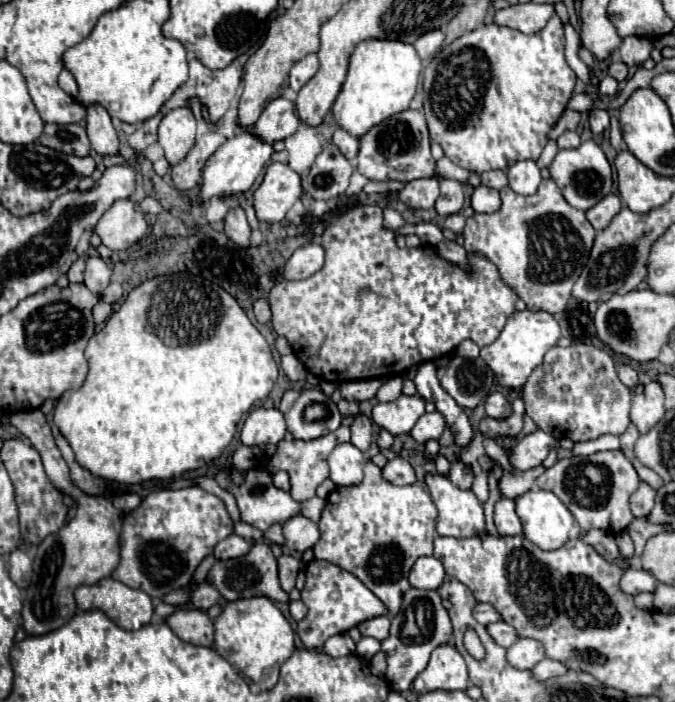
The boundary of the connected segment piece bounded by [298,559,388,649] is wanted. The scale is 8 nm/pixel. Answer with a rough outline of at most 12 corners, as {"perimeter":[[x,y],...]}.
{"perimeter":[[328,561],[306,567],[298,635],[308,649],[386,605]]}

